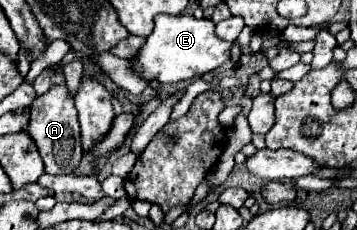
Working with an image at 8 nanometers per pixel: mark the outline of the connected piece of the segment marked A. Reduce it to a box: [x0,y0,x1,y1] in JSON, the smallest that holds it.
[30,86,82,176]

